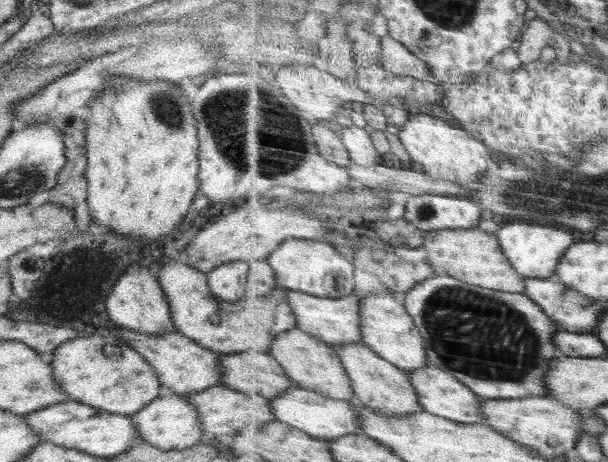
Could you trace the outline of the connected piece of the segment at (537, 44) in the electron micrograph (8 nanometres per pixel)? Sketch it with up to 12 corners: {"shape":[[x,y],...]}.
{"shape":[[543,19],[530,22],[521,38],[523,64],[536,62],[557,34]]}

